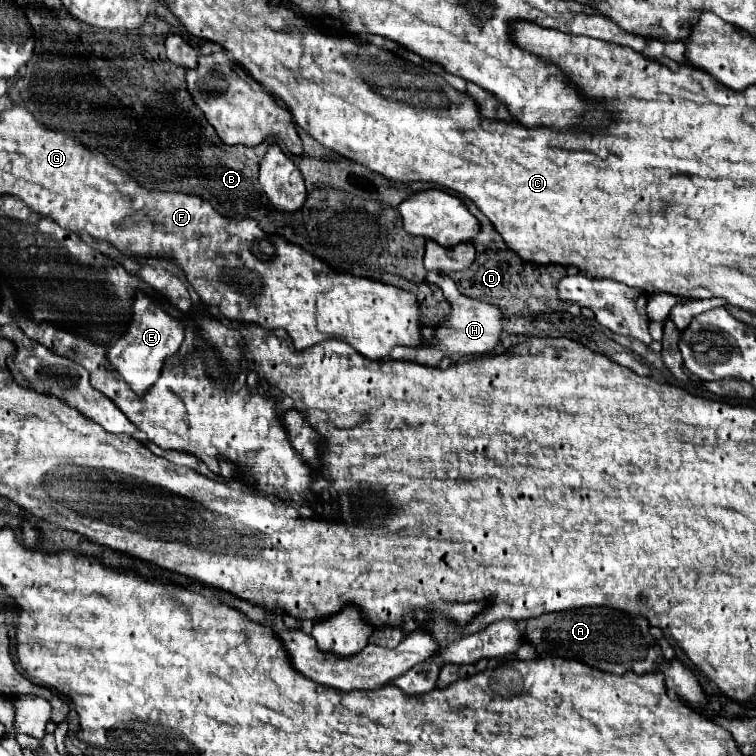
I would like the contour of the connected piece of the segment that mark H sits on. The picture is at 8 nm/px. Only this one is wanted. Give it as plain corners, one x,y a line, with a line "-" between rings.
429,272
427,282
437,284
443,290
443,294
447,294
447,300
451,304
451,314
449,314
449,318
439,322
439,326
433,332
431,342
425,342
419,348
399,348
401,360
411,360
411,362
427,364
427,366
439,366
441,360
447,358
447,356
453,356
453,354
461,354
461,356
463,354
483,354
483,352
489,352
497,346
501,326
503,326
499,308
495,308
491,304
485,304
485,302
479,302
479,300
471,300
471,298
459,294
455,282
447,274

